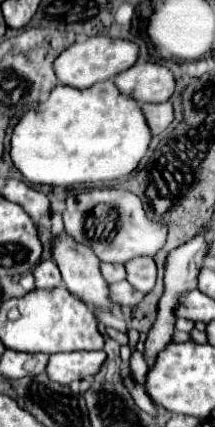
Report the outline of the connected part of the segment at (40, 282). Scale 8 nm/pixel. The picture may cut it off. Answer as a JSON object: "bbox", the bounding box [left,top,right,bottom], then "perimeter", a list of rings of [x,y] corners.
{"bbox":[33,260,61,288],"perimeter":[[[43,260],[35,268],[33,276],[35,276],[37,288],[57,288],[57,286],[61,286],[61,272],[59,272],[55,260]]]}

